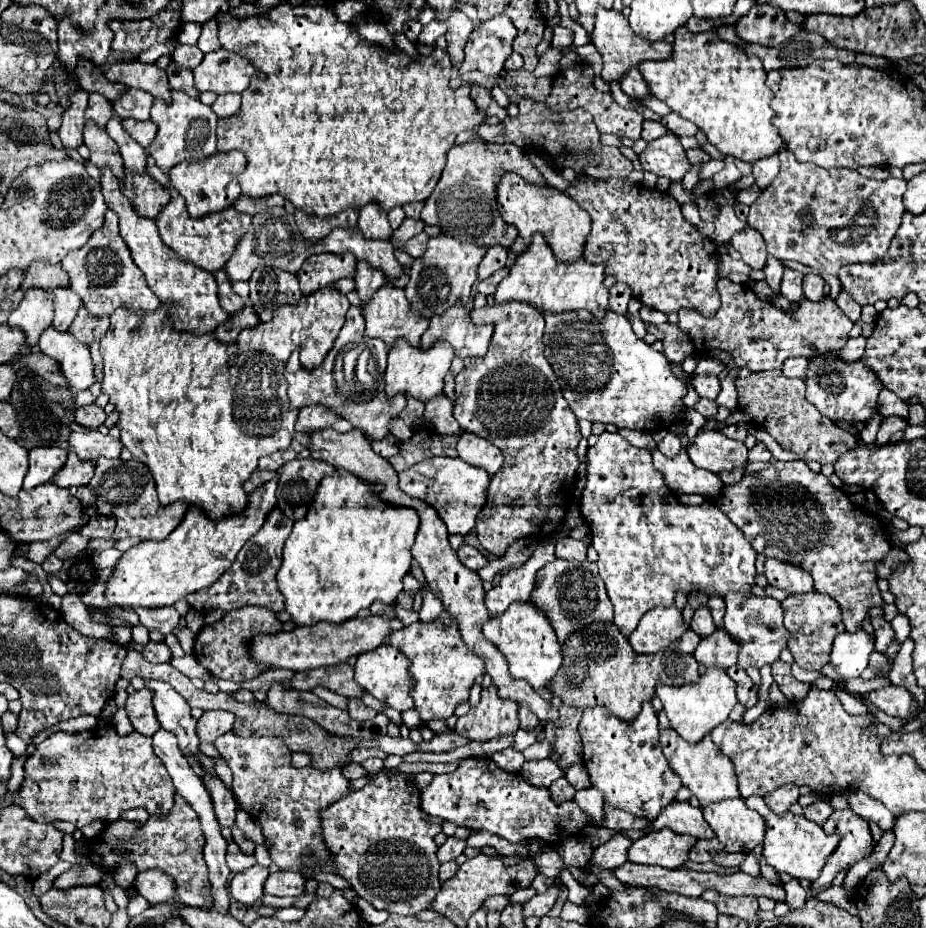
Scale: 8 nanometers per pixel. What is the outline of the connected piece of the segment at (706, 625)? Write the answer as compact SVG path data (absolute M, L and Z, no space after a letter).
M701 605L701 607L695 609L695 615L691 619L691 629L695 633L699 633L701 637L707 637L715 631L715 623L711 619L711 611L709 611L707 605Z

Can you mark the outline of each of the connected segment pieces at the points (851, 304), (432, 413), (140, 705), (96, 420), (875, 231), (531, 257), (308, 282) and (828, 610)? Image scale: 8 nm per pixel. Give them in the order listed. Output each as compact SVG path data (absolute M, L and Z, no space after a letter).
M841 291L835 303L837 303L837 307L839 307L851 321L857 321L857 319L861 317L861 305L855 303L847 291Z
M443 393L433 397L429 405L425 405L425 421L439 433L439 435L453 435L459 433L459 423L453 417L453 403Z
M135 691L125 701L127 717L135 731L151 737L155 731L159 731L159 721L155 717L155 711L151 709L151 693Z
M85 405L85 407L79 407L77 409L77 423L81 423L83 427L89 427L89 429L99 429L103 425L103 421L107 419L107 413L103 407L97 407L97 405Z
M783 149L779 153L779 159L781 159L779 175L771 181L767 189L761 191L755 205L751 205L747 217L747 223L765 237L769 255L777 259L797 261L819 273L831 273L831 275L837 275L837 271L843 265L879 261L885 255L905 213L903 207L903 193L907 187L905 179L889 177L885 181L877 181L859 175L855 169L843 169L843 167L821 169L815 165L799 163L789 149Z
M535 233L531 239L531 245L515 257L513 265L509 267L509 275L497 285L495 301L525 301L541 311L561 313L571 309L589 309L593 317L603 317L607 311L607 299L609 289L603 285L605 281L605 265L593 265L587 263L583 257L579 257L573 263L561 263L551 253L549 243L541 233Z
M319 253L319 255L307 257L303 267L297 273L301 293L309 295L343 277L353 277L355 265L357 265L357 261L355 261L353 253L341 253L341 255Z
M811 591L811 593L803 593L803 595L789 595L781 603L781 607L785 613L783 625L791 635L787 641L787 649L791 651L795 663L807 671L819 671L825 663L831 661L829 655L831 655L833 639L845 631L839 605L829 595Z

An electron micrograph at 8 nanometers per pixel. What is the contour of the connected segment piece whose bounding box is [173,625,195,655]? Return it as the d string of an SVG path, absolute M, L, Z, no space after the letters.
M177 627L175 631L175 637L179 639L179 643L181 643L181 647L183 647L183 651L187 653L187 655L193 655L193 645L195 645L195 633L191 633L187 627Z

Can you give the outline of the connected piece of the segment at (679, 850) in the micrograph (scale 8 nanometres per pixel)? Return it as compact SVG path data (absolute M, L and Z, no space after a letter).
M671 829L651 831L645 837L633 841L629 847L629 861L639 865L661 865L665 869L679 869L689 859L689 851L695 847L695 837L683 837L671 833Z

